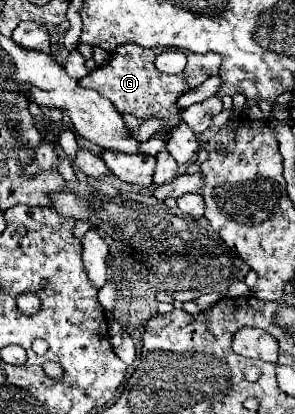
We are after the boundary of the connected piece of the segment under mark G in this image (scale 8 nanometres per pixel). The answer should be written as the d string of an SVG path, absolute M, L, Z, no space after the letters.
M136 44L118 46L112 52L110 62L106 66L100 66L98 70L90 72L86 78L82 78L80 86L96 90L104 98L108 98L120 112L132 112L132 116L136 116L136 118L142 118L142 120L146 120L150 116L166 118L168 126L162 132L168 134L172 130L174 122L182 122L180 120L180 108L176 108L178 96L182 96L182 92L186 92L186 90L200 86L210 76L218 74L220 56L218 54L194 54L194 52L189 52L186 49L177 48L186 55L187 64L184 72L172 76L172 74L158 72L156 66L154 66L156 56L165 50L168 50L168 48L142 48L142 46L136 46Z

